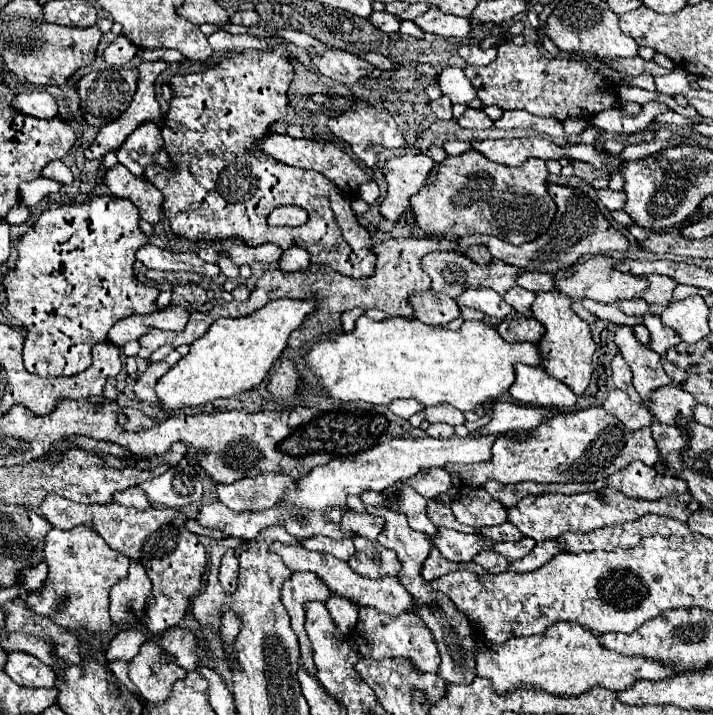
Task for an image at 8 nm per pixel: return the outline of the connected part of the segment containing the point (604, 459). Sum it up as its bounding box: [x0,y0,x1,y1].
[436,407,658,507]

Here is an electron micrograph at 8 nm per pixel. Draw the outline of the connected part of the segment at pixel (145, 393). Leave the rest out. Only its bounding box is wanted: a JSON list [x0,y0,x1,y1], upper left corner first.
[134,351,182,405]

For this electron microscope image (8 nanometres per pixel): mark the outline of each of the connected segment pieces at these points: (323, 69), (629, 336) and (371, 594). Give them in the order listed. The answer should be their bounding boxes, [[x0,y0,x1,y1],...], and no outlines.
[[310,51,374,85],[614,325,670,399],[272,543,416,617]]

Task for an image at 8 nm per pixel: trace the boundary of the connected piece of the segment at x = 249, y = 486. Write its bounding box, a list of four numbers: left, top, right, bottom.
[218,475,294,511]

